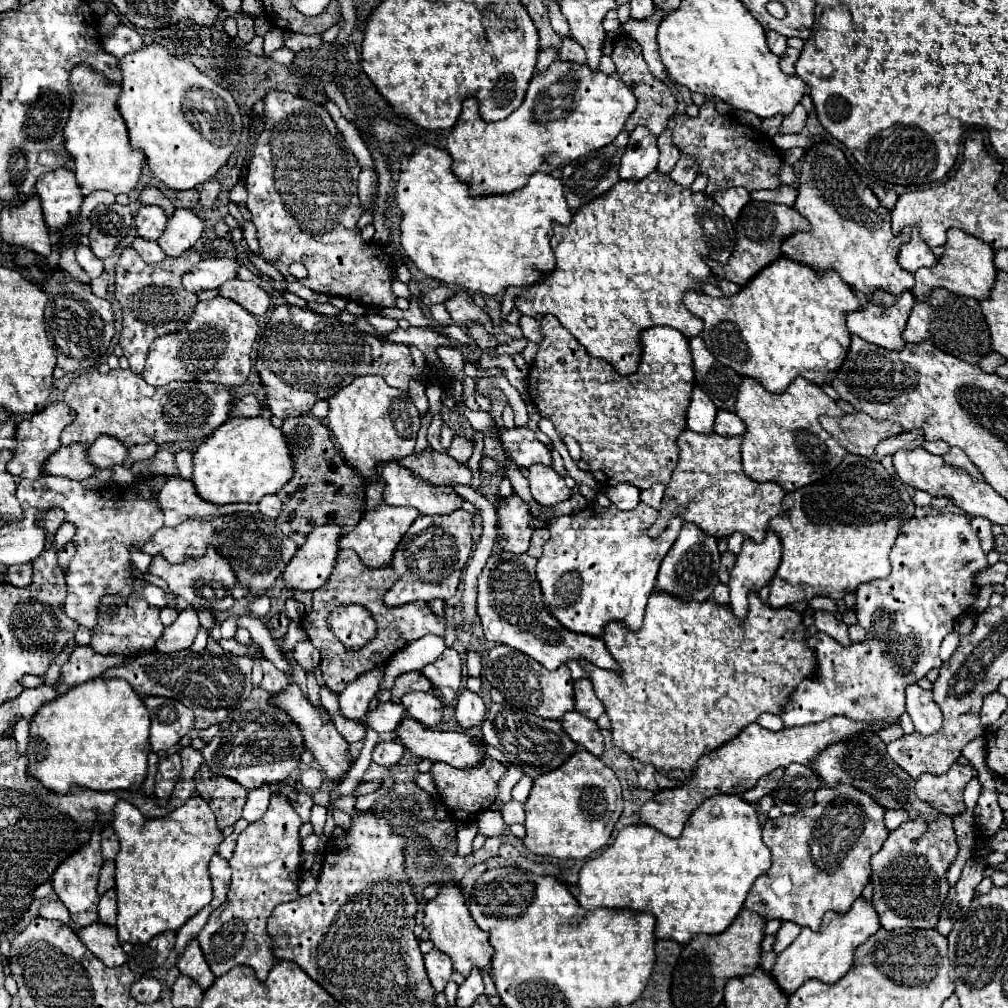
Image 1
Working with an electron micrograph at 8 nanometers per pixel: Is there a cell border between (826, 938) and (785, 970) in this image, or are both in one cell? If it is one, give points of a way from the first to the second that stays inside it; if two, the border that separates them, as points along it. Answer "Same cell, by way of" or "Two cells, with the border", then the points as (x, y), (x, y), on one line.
Same cell, by way of (806, 959)

